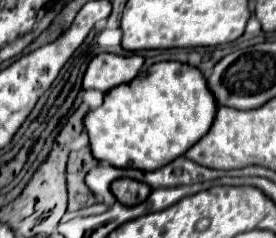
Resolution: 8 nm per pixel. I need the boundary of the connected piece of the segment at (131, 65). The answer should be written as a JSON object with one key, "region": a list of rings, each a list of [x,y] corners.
{"region":[[[97,54],[83,76],[83,88],[95,88],[109,92],[119,84],[133,80],[143,66],[143,58],[137,54],[117,56],[117,54]]]}

